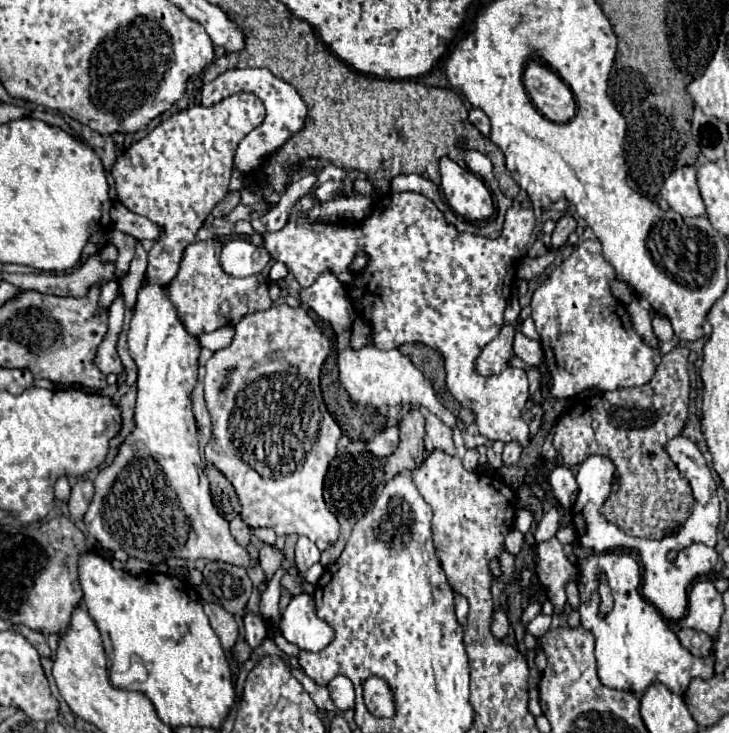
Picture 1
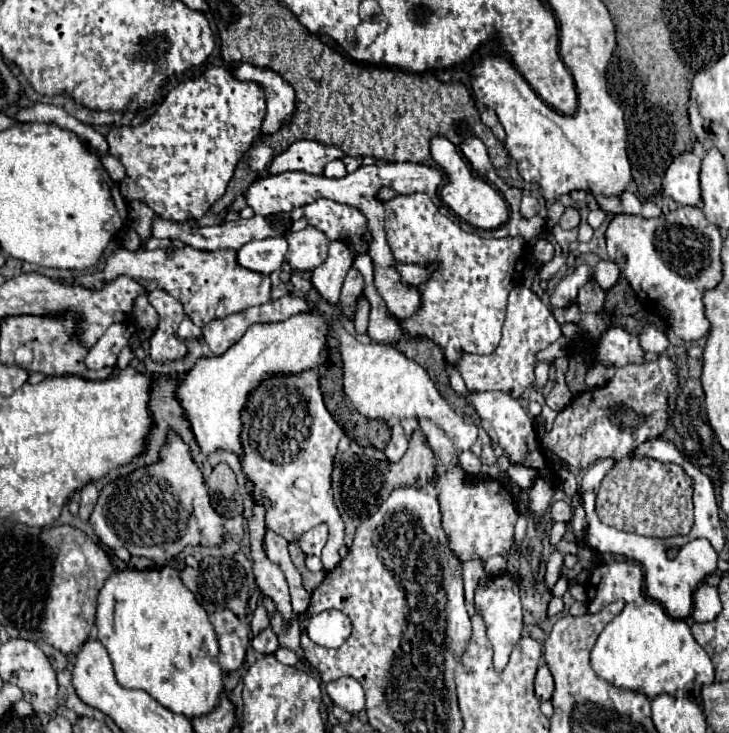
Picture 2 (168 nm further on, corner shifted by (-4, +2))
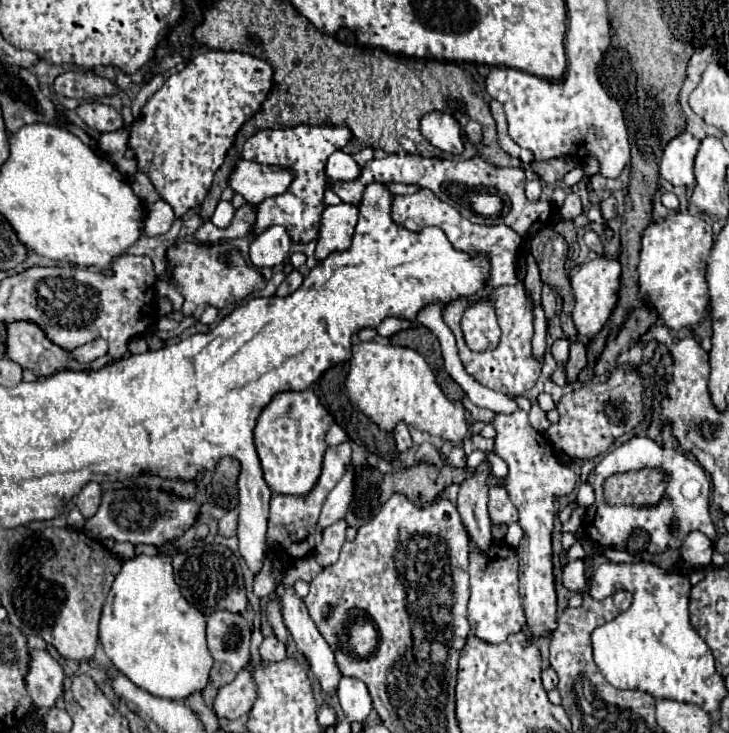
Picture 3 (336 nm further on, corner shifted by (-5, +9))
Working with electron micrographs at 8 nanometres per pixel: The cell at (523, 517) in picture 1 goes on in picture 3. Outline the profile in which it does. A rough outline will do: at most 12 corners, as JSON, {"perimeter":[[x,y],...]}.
{"perimeter":[[518,523],[508,525],[506,543],[518,547],[522,531]]}

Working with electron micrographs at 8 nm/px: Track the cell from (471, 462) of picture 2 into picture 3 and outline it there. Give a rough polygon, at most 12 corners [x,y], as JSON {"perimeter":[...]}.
{"perimeter":[[454,447],[446,457],[446,465],[464,467],[466,455],[462,447]]}

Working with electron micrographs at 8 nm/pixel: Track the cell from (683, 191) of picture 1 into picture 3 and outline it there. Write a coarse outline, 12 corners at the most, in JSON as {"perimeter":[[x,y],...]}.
{"perimeter":[[688,131],[662,151],[660,175],[676,187],[696,183],[700,141]]}

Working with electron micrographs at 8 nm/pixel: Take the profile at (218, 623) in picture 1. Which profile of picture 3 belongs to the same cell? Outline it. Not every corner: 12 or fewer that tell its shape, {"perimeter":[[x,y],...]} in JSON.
{"perimeter":[[238,613],[208,617],[210,683],[230,683],[250,661],[250,625]]}

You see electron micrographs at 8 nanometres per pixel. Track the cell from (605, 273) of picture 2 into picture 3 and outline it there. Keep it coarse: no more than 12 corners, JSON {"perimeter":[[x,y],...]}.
{"perimeter":[[592,229],[584,231],[584,243],[598,255],[604,253],[604,245]]}

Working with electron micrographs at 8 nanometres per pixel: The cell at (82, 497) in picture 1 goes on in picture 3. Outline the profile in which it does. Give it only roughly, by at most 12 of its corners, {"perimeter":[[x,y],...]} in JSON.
{"perimeter":[[88,483],[76,497],[76,507],[90,519],[102,499],[98,483]]}

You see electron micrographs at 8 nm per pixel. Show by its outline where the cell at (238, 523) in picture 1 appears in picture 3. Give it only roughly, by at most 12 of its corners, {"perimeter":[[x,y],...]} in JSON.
{"perimeter":[[228,511],[220,523],[218,533],[224,537],[236,535],[238,511]]}

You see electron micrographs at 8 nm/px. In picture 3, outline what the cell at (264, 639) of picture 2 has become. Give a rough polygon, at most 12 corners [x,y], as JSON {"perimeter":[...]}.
{"perimeter":[[274,635],[260,645],[260,655],[266,661],[284,661],[286,645]]}

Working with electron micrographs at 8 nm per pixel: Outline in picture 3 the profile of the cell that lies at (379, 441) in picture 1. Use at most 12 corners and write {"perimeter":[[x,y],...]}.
{"perimeter":[[404,423],[394,429],[398,451],[412,447],[410,431]]}

